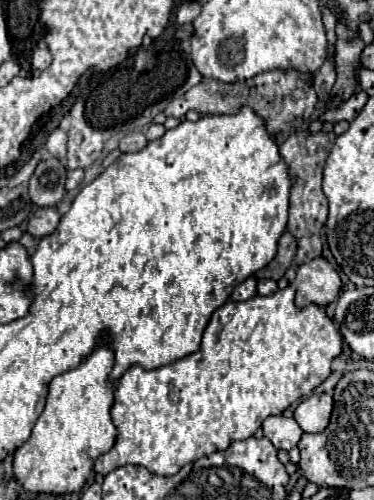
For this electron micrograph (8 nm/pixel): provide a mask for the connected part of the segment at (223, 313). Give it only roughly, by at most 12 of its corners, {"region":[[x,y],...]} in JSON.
{"region":[[292,288],[214,310],[200,350],[132,366],[102,476],[172,476],[330,374]]}

